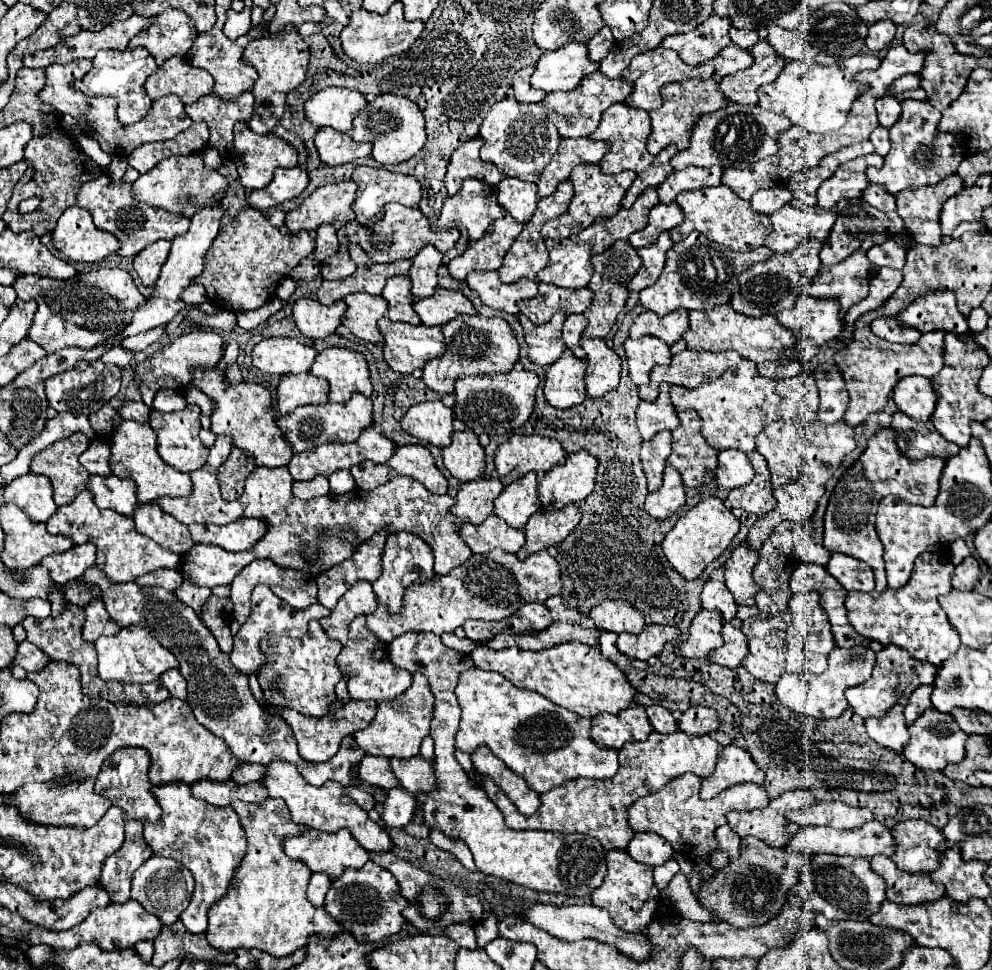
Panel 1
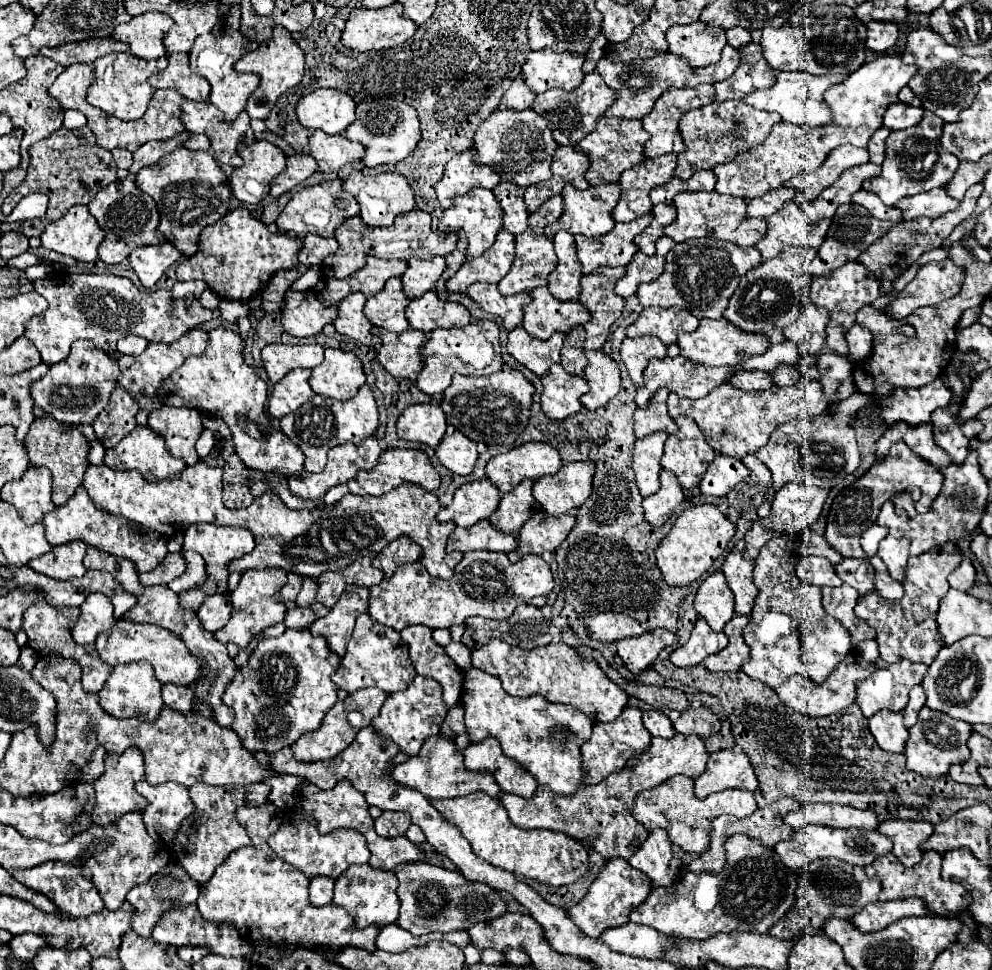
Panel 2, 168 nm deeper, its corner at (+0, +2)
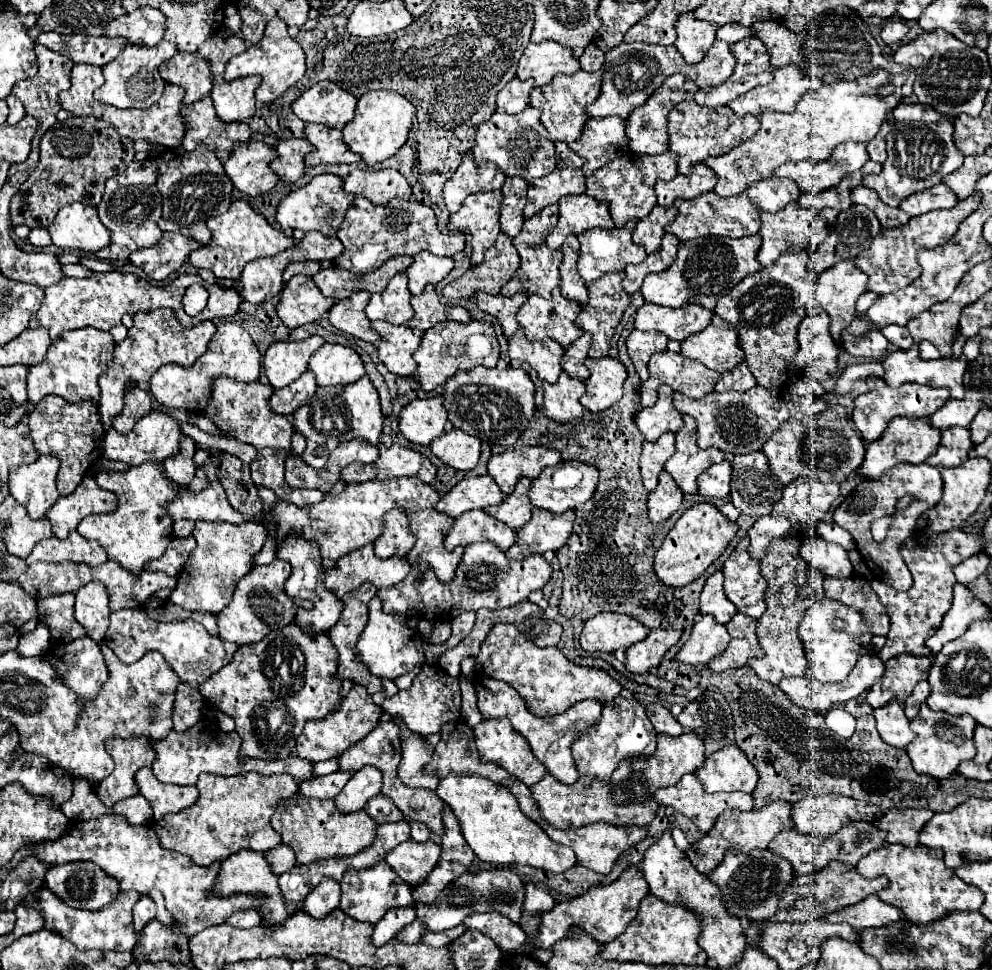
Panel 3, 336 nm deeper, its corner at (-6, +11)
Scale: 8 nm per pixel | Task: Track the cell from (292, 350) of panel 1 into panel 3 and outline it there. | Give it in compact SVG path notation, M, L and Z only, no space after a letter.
M310 336L300 342L274 342L264 354L266 378L274 388L284 388L308 370L310 356L324 344L322 336Z

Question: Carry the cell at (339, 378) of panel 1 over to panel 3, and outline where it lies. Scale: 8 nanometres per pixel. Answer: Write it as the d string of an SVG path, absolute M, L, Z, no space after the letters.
M324 344L318 348L312 354L308 368L314 372L318 386L352 384L364 376L362 358L352 348L340 344Z

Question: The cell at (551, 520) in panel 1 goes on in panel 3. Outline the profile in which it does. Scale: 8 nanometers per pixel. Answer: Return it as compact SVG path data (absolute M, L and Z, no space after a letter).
M532 508L532 518L528 524L524 524L518 532L516 532L516 542L504 552L508 560L522 560L528 558L530 554L544 554L548 550L556 552L560 550L566 542L568 536L572 532L572 524L574 524L574 512L562 512L562 514L552 514L548 510L540 510L540 508Z

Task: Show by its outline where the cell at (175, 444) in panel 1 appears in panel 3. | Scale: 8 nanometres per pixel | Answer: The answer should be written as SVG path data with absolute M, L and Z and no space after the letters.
M184 436L180 442L180 450L176 452L176 456L166 458L164 460L164 470L168 474L168 478L172 478L176 484L190 484L196 472L196 466L192 462L192 456L196 452L196 444L192 438Z

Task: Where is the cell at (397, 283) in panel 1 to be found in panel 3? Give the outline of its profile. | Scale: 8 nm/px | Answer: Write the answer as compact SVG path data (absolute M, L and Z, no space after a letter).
M396 274L384 294L372 294L370 304L366 306L366 316L370 322L386 320L390 324L406 324L414 318L414 310L410 306L410 290L406 284L406 274Z

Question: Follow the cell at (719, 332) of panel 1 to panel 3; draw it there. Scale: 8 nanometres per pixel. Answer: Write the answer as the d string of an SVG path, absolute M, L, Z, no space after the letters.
M720 316L712 318L712 326L708 326L708 330L686 338L682 342L680 354L684 358L702 362L706 368L716 372L730 372L744 360L744 354L738 346L736 330Z

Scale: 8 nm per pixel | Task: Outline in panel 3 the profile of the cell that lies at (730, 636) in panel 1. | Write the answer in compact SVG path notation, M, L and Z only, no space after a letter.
M740 612L732 616L732 620L726 624L728 634L732 636L728 648L720 658L714 658L708 666L714 672L724 672L724 670L736 670L742 668L750 658L760 658L764 656L758 638L756 638L756 620L748 618Z

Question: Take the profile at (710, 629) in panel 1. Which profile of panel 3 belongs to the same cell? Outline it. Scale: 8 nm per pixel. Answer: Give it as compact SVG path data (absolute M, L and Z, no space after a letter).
M700 616L692 628L688 642L678 652L678 660L684 664L708 664L714 656L720 656L730 642L730 634L712 616Z

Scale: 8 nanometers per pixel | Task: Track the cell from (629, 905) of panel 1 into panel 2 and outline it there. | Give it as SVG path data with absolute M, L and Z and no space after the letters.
M614 857L614 859L606 861L606 865L600 869L600 873L598 873L596 881L590 885L586 897L578 905L570 907L568 913L584 935L598 937L608 927L626 925L630 921L630 913L646 901L650 891L652 891L652 883L650 883L648 875L630 867L630 863L626 859Z

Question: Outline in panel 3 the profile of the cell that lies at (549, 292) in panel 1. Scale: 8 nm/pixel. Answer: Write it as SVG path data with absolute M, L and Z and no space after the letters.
M552 290L552 298L540 298L532 294L522 306L520 316L516 318L520 328L524 330L528 340L556 340L564 350L570 342L580 338L580 330L576 330L574 320L580 314L582 306L572 302L560 294L560 290Z

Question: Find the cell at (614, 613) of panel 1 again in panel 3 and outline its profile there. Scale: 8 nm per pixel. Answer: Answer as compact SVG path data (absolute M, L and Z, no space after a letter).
M604 612L590 618L580 634L580 646L586 652L616 652L644 640L648 630L626 614Z

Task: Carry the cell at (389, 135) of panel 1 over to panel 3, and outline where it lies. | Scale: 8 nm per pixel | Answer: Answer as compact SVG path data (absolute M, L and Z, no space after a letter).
M368 92L358 98L356 104L356 116L352 122L348 122L342 128L344 142L348 148L356 154L362 156L362 160L368 166L374 166L390 156L394 156L408 140L408 132L412 128L412 116L414 116L414 106L400 94L396 92Z

